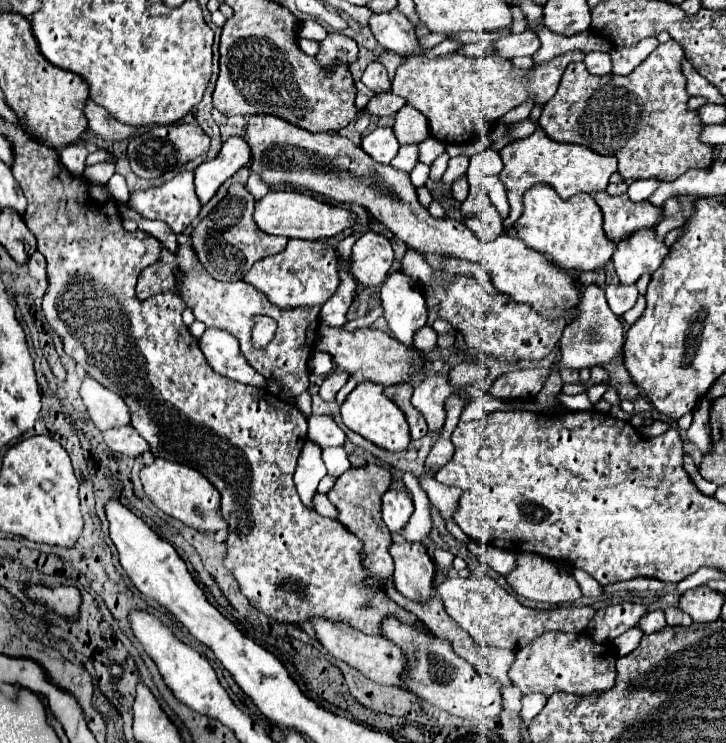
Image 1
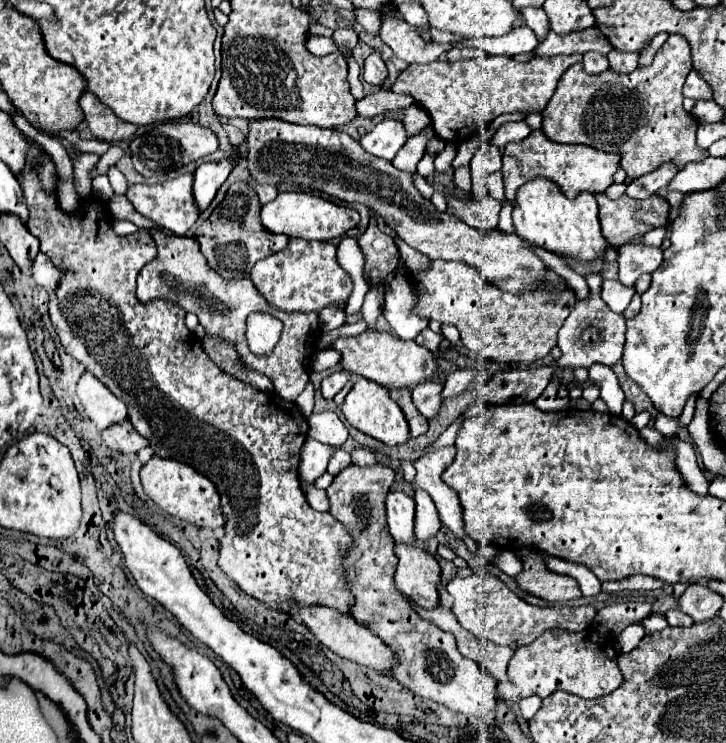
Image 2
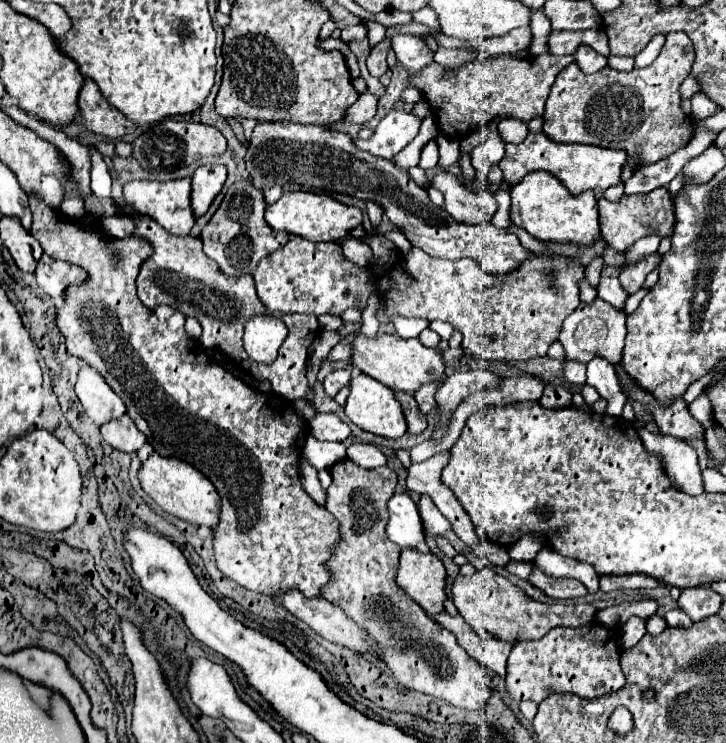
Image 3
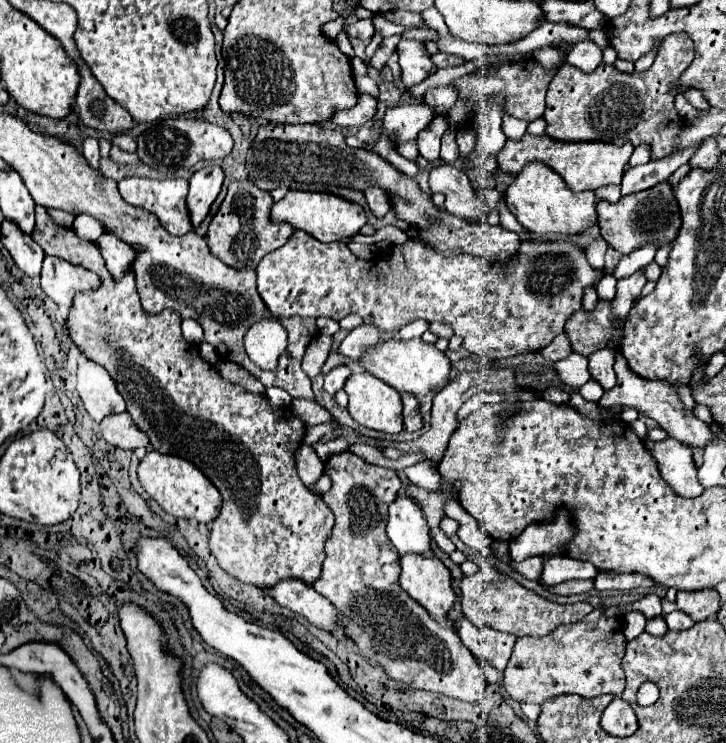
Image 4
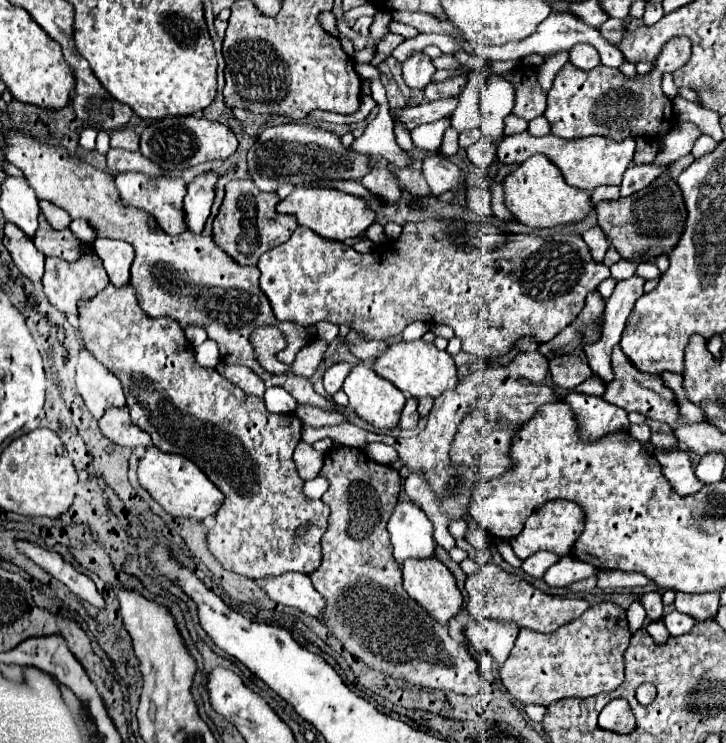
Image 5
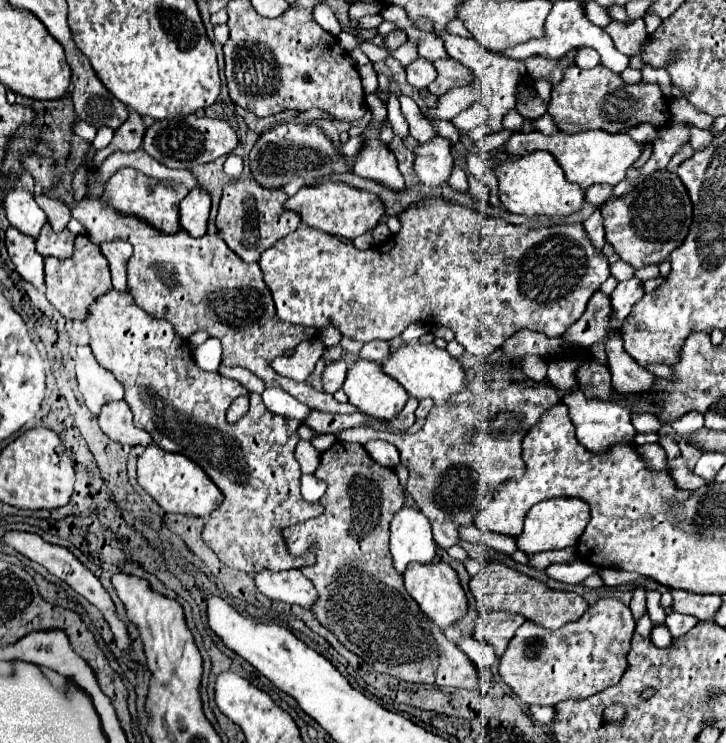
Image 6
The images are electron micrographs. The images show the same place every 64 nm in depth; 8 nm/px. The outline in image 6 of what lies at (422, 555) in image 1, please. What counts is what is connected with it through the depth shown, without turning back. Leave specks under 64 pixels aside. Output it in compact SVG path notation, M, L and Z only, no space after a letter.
M428 562L428 564L408 564L404 572L404 586L408 594L418 602L418 606L426 612L426 616L436 622L442 630L458 622L468 608L466 594L458 582L456 572L444 562Z

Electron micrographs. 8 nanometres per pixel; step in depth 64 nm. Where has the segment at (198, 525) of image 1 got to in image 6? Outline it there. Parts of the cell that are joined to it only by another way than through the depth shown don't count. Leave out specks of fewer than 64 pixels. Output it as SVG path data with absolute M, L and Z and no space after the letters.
M148 444L144 454L138 458L138 484L170 514L204 518L222 504L222 492L198 464L182 454L164 452L156 444Z

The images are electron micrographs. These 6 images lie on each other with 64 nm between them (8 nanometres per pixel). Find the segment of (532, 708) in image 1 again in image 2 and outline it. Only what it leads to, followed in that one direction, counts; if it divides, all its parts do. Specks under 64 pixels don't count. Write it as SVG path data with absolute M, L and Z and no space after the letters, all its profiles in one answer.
M530 696L530 698L522 698L520 700L520 712L524 720L530 720L542 706L542 700L538 696Z

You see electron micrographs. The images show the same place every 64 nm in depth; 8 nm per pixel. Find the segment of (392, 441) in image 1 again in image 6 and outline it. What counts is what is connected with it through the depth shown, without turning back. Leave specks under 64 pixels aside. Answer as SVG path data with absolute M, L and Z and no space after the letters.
M362 358L348 370L342 390L358 412L382 422L394 420L408 400L408 394L380 372L380 364Z

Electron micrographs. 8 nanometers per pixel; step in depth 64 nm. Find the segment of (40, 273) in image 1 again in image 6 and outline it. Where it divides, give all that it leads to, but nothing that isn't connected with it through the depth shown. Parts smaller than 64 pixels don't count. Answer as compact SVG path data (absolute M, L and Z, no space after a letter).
M76 236L76 248L74 248L72 258L66 258L66 260L46 258L44 276L46 276L44 278L46 298L60 314L64 314L70 320L72 318L84 320L84 314L88 314L88 306L92 304L92 300L96 300L96 296L100 296L112 288L106 258L102 256L100 248L96 244L92 244L86 236Z

